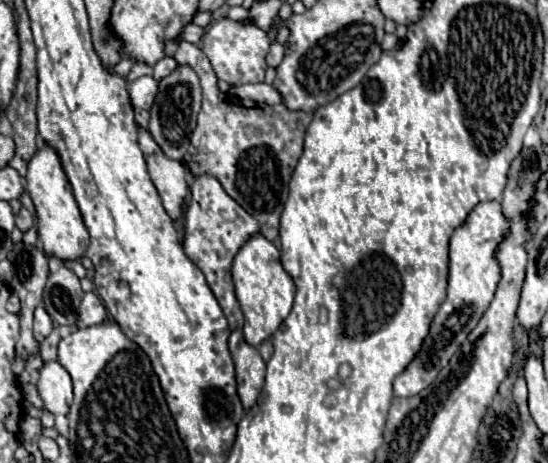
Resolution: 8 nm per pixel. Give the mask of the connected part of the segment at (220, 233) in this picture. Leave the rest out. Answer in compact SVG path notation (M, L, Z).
M205 174L195 180L191 186L191 202L187 206L185 214L185 254L191 262L199 266L199 270L205 274L205 280L215 294L231 330L243 328L243 314L239 308L239 302L235 298L235 288L231 280L231 262L237 254L237 250L259 232L257 220L249 216L223 188L213 176Z

